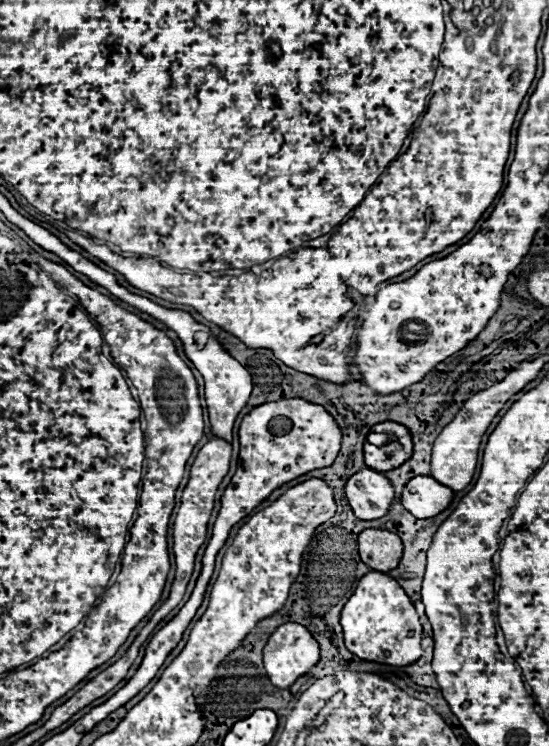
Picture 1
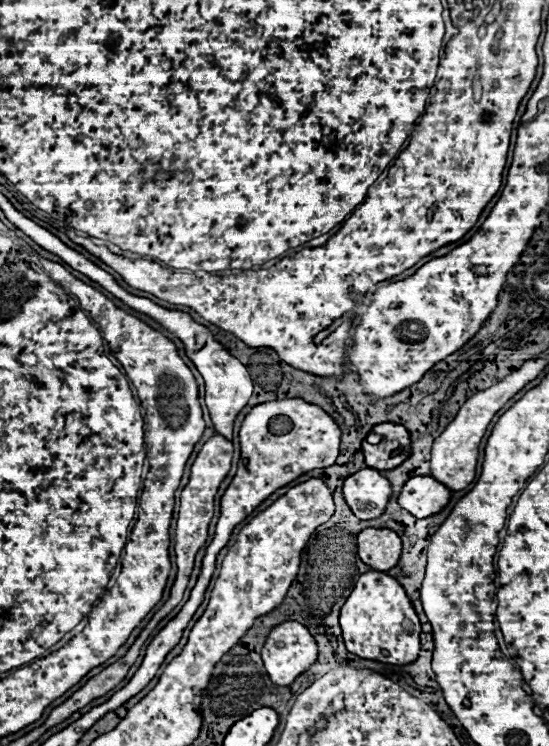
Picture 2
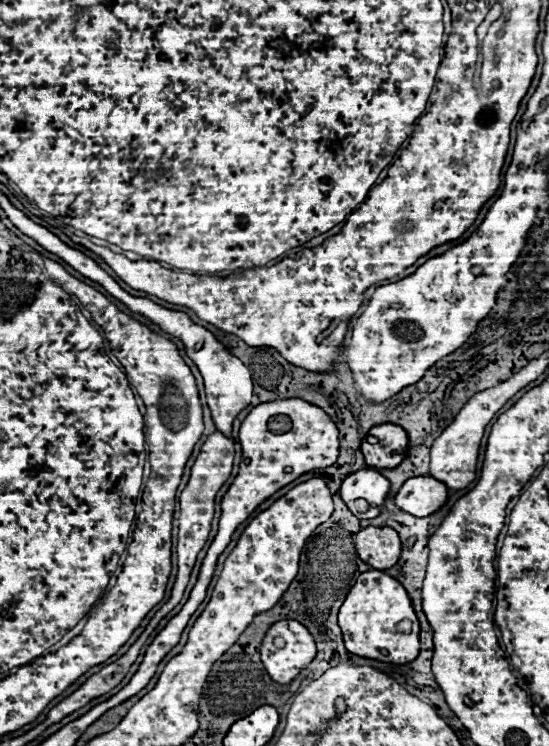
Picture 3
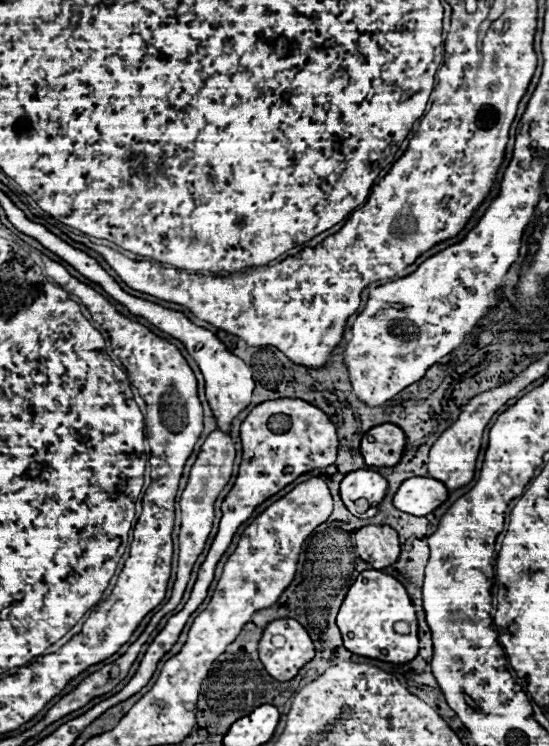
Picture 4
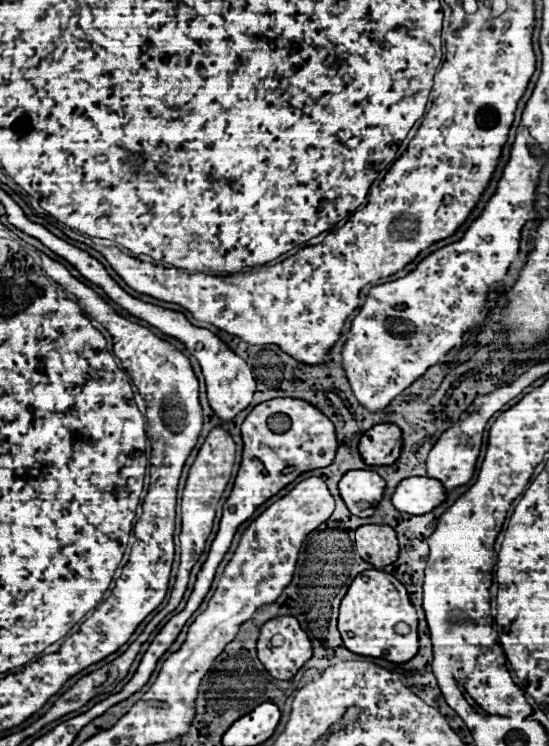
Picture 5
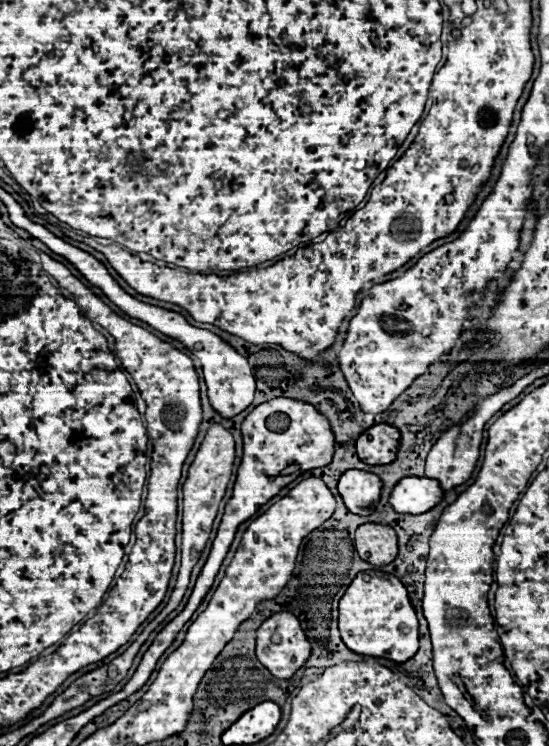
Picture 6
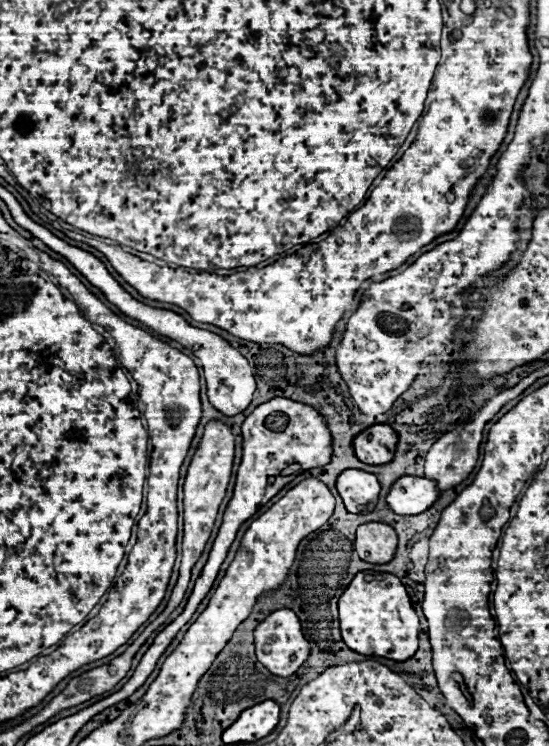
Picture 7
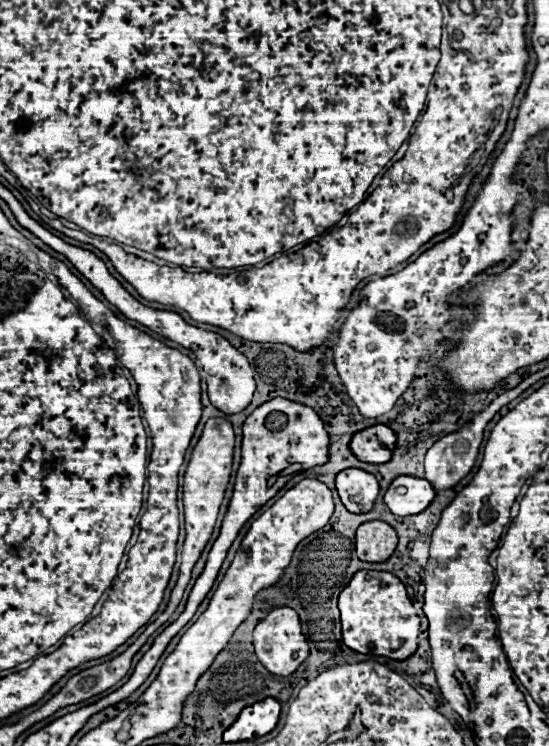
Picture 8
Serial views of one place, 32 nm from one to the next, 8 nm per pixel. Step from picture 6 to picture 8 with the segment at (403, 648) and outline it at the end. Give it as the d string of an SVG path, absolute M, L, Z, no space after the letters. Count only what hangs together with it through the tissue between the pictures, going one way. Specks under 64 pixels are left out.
M360 570L338 598L344 644L360 654L406 660L418 648L420 616L406 594L406 586L390 572Z

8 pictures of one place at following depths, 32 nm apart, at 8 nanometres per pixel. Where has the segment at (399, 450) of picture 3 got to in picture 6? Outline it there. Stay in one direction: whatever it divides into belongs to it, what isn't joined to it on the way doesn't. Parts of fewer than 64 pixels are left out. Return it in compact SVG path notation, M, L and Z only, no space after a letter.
M376 424L358 438L356 450L362 462L372 466L382 466L382 464L392 464L396 460L398 442L400 442L400 432L396 426Z

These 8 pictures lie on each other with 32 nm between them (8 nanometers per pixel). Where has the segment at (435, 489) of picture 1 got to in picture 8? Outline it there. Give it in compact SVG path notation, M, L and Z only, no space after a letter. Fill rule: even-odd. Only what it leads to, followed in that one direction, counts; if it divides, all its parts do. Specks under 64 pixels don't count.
M398 476L390 484L384 496L384 502L388 504L392 514L412 516L412 514L424 512L434 498L436 498L436 490L428 480L416 478L416 476ZM400 488L404 492L398 492Z

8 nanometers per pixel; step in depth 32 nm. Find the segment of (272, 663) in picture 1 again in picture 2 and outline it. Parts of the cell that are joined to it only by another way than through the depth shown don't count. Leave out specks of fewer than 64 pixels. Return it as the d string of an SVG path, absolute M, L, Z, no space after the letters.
M282 622L266 638L262 660L274 684L290 686L318 660L318 644L306 626L298 622Z

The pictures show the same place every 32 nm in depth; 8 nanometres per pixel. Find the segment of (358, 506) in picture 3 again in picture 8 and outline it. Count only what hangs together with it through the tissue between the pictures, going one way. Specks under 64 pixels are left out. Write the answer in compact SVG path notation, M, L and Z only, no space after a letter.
M346 468L336 476L336 490L350 512L362 514L372 510L380 486L374 474L358 468Z

